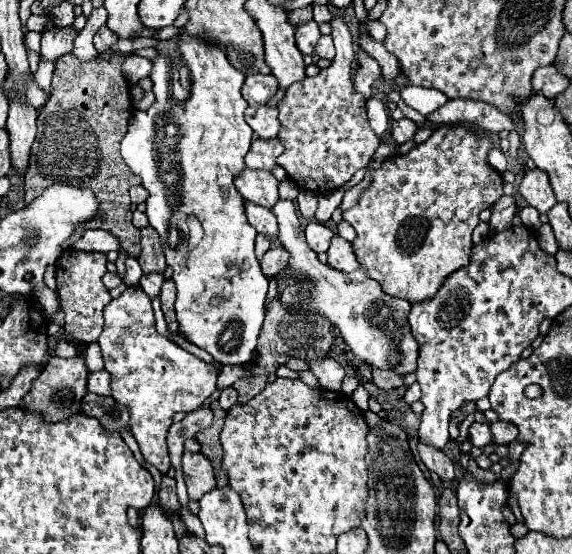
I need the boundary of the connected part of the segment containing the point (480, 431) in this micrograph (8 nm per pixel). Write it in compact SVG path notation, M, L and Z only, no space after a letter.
M473 422L471 428L469 428L469 434L471 434L473 446L477 446L477 448L483 448L483 446L493 442L493 434L491 434L489 424L477 424L477 422Z

